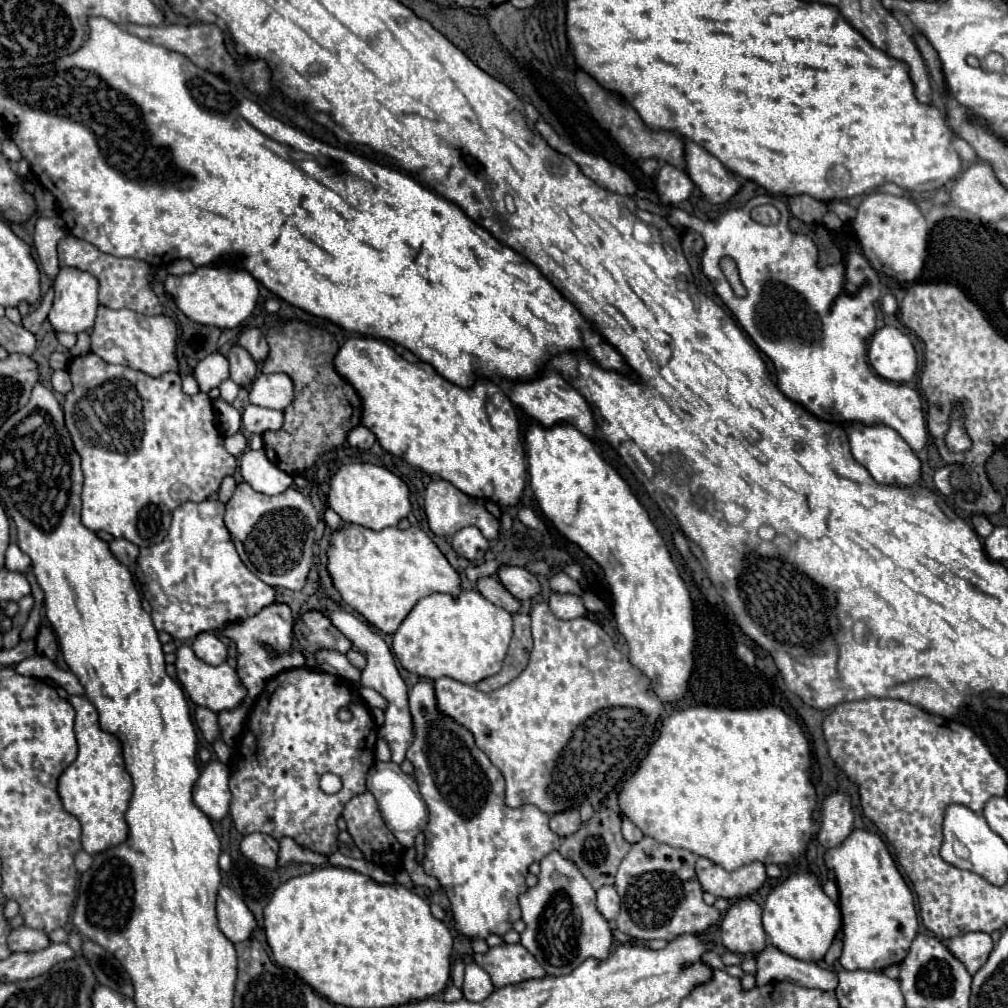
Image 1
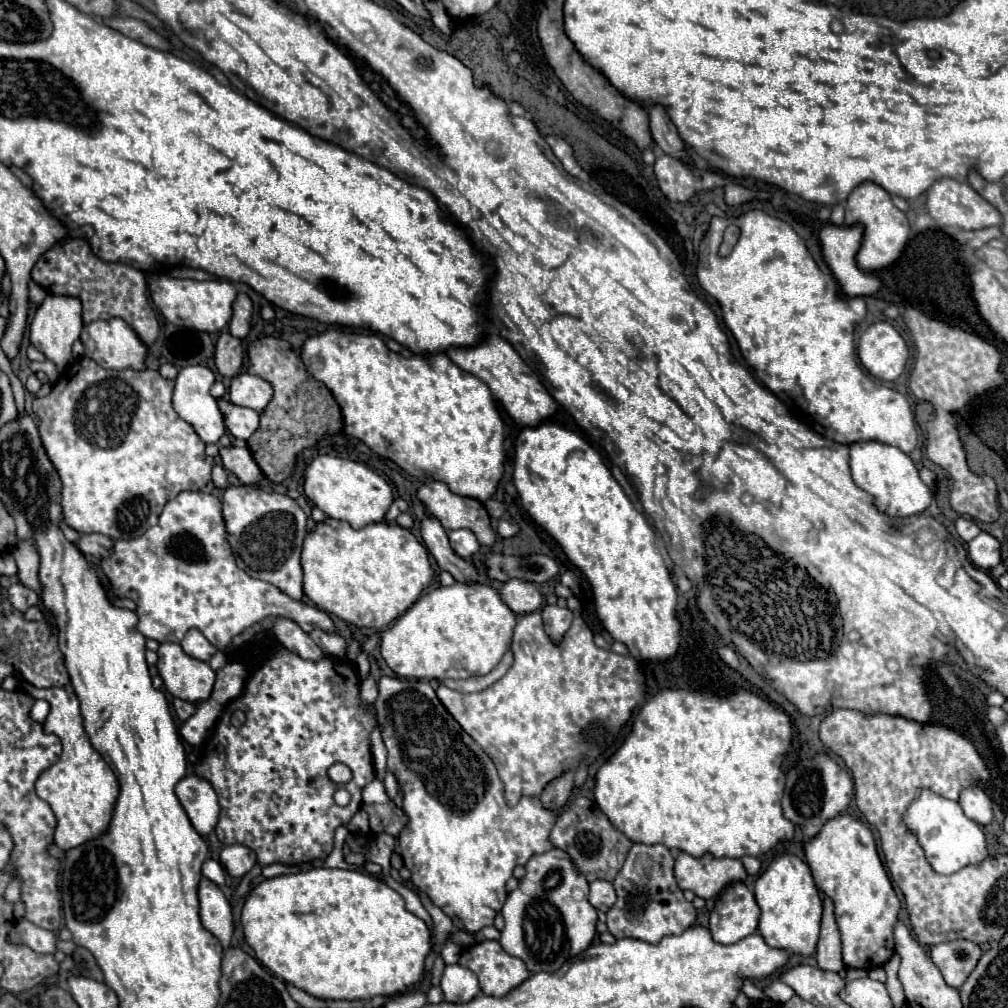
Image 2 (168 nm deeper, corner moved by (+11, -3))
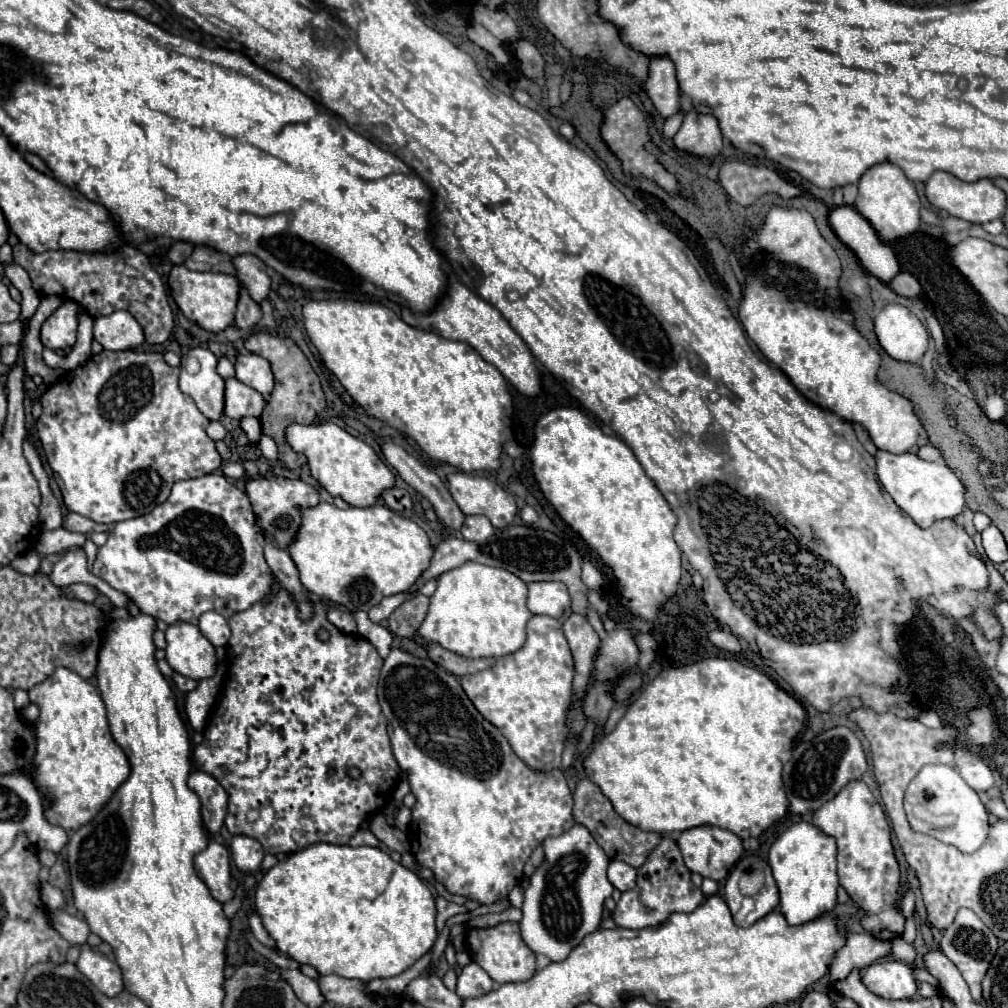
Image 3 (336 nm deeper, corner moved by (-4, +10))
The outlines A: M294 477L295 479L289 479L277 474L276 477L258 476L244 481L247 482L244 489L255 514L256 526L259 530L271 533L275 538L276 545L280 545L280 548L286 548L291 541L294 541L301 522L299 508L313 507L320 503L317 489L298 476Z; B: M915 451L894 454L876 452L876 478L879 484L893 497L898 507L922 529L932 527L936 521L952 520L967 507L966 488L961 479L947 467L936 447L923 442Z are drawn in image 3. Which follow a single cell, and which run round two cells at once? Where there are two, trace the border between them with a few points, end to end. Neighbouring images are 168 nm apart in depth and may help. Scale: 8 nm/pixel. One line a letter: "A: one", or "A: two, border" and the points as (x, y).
A: one
B: two, border (915, 451), (924, 460), (941, 460)

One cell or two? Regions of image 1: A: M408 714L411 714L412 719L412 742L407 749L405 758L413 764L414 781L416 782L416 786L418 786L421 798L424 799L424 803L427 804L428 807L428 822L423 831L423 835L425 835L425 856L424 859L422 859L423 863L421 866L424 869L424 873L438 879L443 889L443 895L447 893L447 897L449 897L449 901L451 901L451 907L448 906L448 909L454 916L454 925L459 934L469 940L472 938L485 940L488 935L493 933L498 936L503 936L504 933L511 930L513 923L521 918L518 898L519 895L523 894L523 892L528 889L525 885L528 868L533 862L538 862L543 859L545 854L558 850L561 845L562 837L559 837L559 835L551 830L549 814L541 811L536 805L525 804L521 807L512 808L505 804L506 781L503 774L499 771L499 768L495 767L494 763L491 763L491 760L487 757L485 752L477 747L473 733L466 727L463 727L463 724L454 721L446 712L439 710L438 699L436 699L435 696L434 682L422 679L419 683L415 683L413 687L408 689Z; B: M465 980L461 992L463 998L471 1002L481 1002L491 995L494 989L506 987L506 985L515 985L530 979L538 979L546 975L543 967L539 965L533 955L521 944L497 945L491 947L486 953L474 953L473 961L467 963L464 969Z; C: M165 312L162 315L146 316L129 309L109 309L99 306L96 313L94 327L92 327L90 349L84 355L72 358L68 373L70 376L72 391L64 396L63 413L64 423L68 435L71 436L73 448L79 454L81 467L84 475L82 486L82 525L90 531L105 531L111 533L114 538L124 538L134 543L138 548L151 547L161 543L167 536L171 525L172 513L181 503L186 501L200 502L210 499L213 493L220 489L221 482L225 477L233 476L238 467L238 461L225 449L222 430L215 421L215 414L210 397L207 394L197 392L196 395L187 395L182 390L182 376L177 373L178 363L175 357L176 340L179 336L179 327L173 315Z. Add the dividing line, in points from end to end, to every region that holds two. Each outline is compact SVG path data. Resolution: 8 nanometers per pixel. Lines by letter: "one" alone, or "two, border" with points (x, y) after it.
A: one
B: two, border (472, 962), (476, 962), (485, 971), (492, 984), (496, 987)
C: two, border (90, 352), (107, 362), (137, 368), (151, 376), (176, 372)

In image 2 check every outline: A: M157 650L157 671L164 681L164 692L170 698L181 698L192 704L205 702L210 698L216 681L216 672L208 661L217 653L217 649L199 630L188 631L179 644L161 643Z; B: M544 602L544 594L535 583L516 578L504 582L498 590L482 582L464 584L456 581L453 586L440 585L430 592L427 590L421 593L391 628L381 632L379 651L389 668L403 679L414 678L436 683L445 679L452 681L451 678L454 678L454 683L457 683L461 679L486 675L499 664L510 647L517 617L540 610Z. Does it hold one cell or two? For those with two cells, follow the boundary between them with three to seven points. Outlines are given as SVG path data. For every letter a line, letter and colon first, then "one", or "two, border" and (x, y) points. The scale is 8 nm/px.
A: two, border (179, 643), (189, 655), (207, 663)
B: two, border (498, 590), (501, 599), (517, 616)

